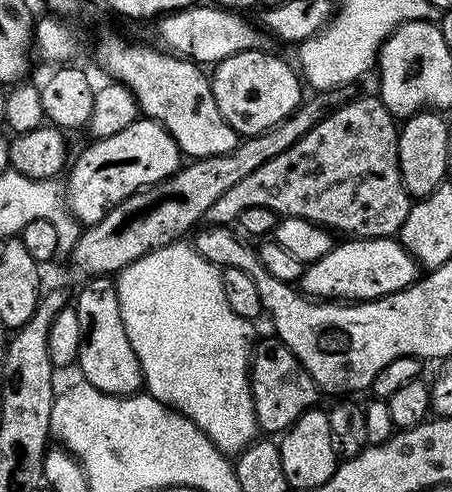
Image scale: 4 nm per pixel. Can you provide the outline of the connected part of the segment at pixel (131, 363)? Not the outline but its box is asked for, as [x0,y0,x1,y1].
[72,276,143,396]

